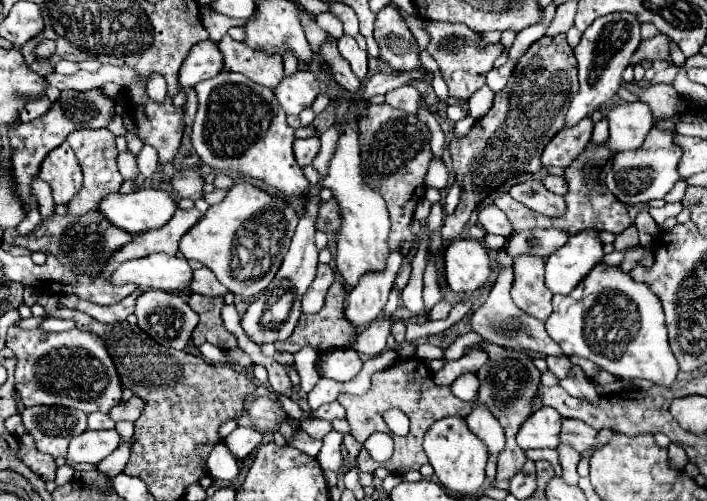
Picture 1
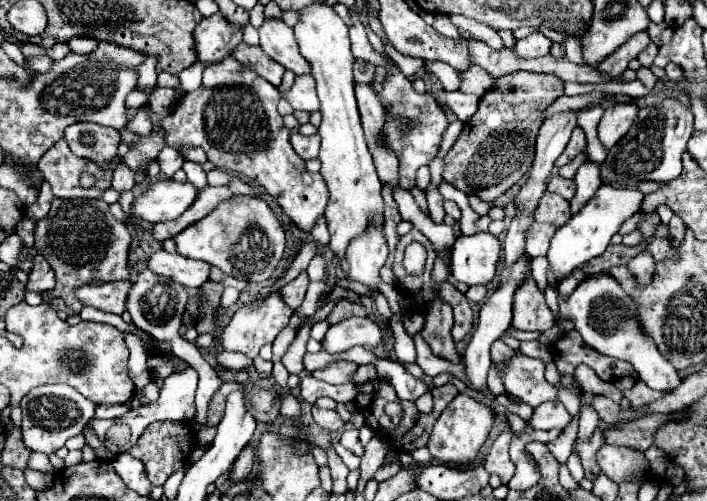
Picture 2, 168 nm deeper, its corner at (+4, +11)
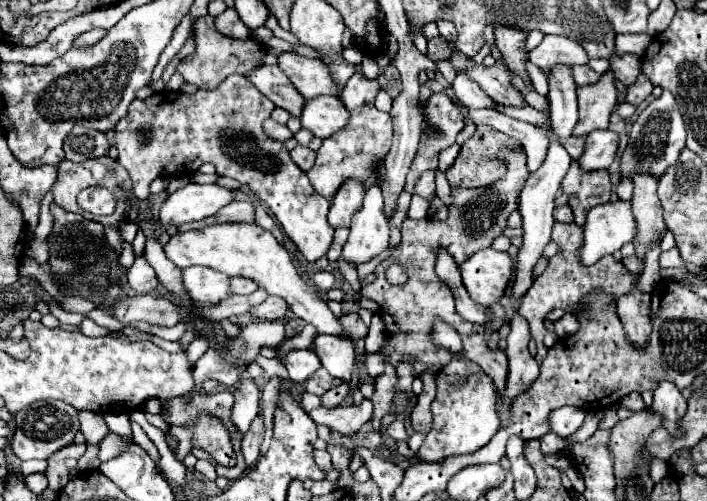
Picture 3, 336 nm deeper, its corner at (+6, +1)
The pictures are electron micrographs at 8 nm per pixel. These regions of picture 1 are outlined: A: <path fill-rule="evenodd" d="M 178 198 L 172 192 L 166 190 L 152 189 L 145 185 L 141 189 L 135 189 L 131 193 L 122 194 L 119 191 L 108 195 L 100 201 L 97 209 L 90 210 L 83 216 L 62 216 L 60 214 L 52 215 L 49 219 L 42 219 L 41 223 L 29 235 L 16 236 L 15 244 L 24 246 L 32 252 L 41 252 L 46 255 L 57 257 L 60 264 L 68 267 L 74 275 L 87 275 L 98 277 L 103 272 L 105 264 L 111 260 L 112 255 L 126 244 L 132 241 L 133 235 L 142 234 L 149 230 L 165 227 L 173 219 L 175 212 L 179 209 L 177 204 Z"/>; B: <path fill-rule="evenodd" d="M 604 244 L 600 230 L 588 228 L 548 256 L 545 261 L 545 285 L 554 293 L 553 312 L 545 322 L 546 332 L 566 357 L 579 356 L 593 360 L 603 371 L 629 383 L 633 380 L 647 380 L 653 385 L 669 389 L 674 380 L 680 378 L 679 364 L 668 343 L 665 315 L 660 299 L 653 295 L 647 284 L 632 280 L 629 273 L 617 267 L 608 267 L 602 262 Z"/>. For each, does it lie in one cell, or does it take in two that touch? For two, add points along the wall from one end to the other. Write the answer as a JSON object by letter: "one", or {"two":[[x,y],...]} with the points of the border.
{"A":{"two":[[97,210],[117,227],[121,227],[132,235]]},"B":{"two":[[601,262],[571,291],[564,294],[554,294]]}}

